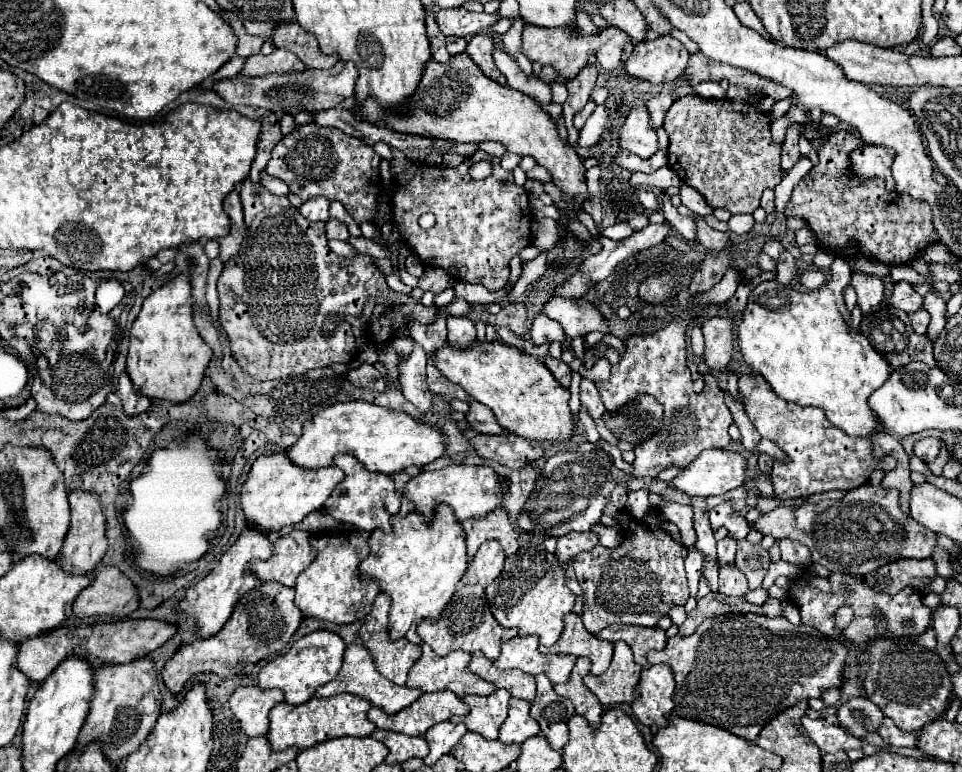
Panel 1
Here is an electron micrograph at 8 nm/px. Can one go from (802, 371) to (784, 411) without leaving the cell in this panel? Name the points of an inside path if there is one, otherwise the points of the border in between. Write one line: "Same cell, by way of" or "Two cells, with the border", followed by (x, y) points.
Two cells, with the border (753, 372), (761, 374), (770, 383), (771, 389), (779, 397), (802, 406), (822, 408), (826, 413), (826, 418), (837, 427)

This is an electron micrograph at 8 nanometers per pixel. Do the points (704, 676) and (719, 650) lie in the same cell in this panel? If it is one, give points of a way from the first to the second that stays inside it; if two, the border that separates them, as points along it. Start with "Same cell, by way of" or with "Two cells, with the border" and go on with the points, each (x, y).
Same cell, by way of (707, 660)

